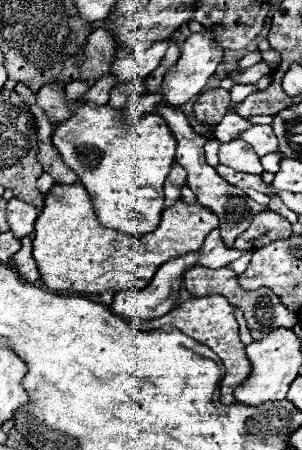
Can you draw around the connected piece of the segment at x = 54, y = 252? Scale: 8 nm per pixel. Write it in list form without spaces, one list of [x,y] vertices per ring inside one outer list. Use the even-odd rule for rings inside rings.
[[[55,183],[45,195],[43,209],[35,223],[37,223],[37,237],[33,239],[33,257],[37,261],[43,283],[51,291],[79,291],[79,293],[103,293],[109,289],[117,293],[121,289],[143,289],[153,279],[159,265],[163,265],[165,261],[177,255],[201,249],[207,233],[219,225],[217,215],[213,215],[207,207],[201,207],[199,203],[187,203],[181,197],[173,207],[167,207],[161,213],[161,223],[157,225],[155,231],[143,237],[131,237],[121,231],[107,229],[99,223],[99,219],[95,217],[95,209],[91,205],[91,197],[81,183],[73,185]]]

